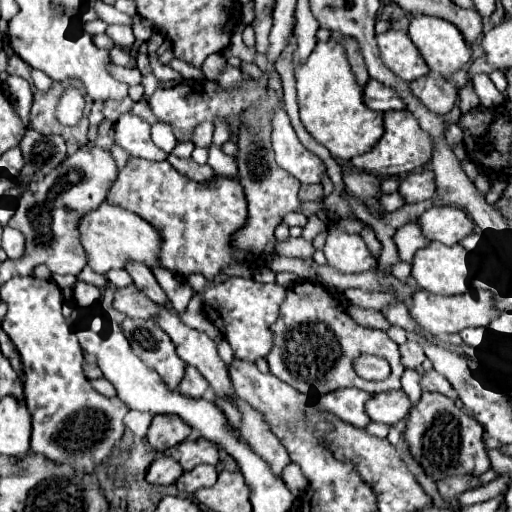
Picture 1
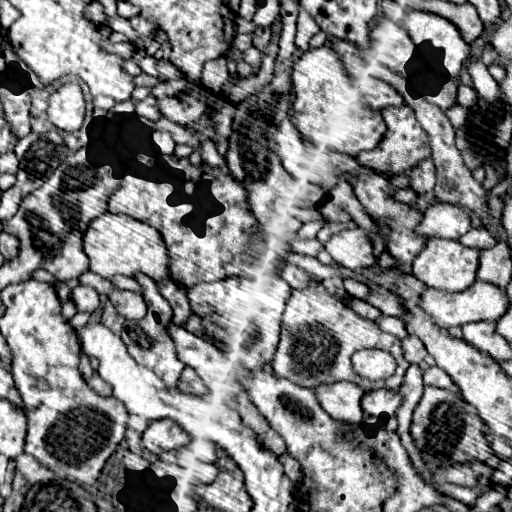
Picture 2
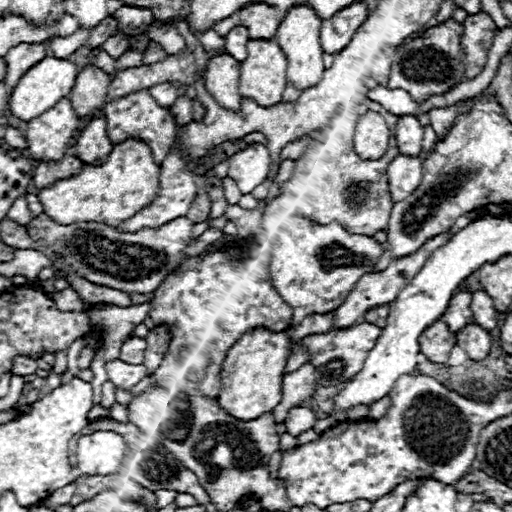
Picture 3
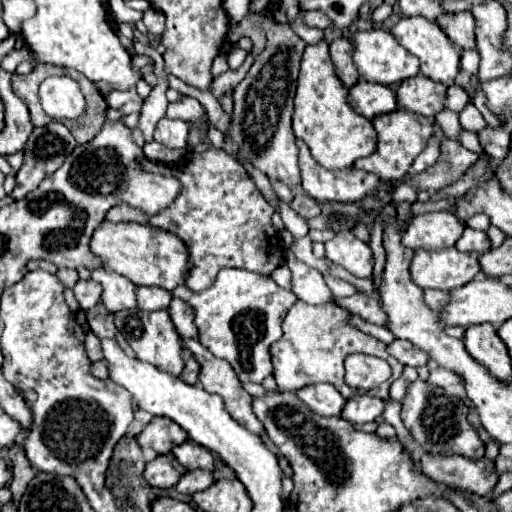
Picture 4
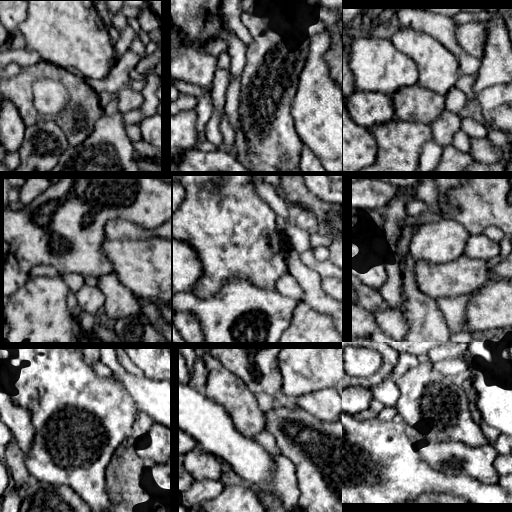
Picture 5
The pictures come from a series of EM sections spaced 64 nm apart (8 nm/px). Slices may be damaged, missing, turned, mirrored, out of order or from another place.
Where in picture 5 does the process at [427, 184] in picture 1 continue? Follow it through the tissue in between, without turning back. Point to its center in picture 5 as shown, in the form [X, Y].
[431, 152]

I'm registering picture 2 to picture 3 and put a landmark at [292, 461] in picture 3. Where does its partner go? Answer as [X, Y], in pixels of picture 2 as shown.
[44, 291]

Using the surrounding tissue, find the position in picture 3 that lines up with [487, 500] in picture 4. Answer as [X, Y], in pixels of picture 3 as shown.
[500, 18]

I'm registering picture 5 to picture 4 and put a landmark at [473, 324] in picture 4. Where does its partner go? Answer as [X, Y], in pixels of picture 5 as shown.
[483, 332]

